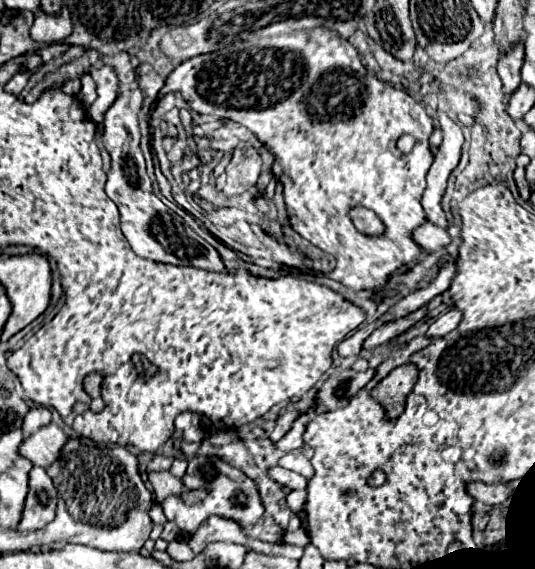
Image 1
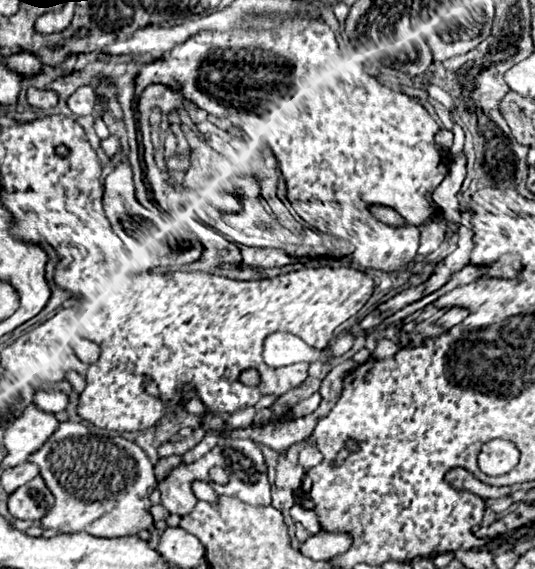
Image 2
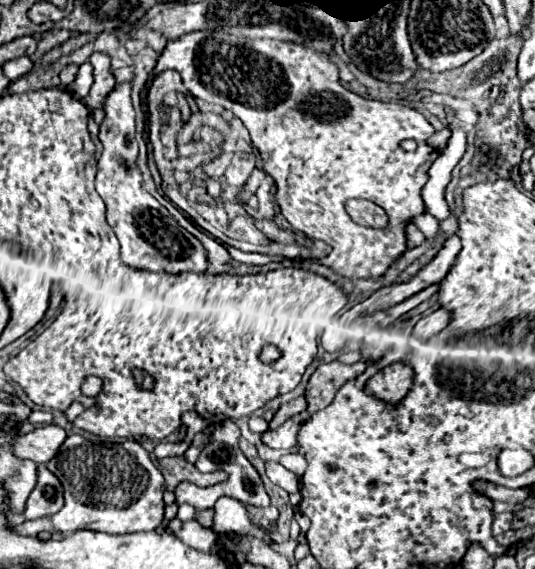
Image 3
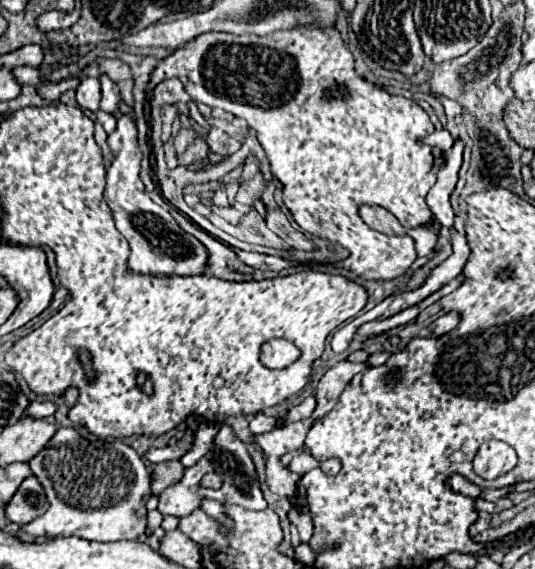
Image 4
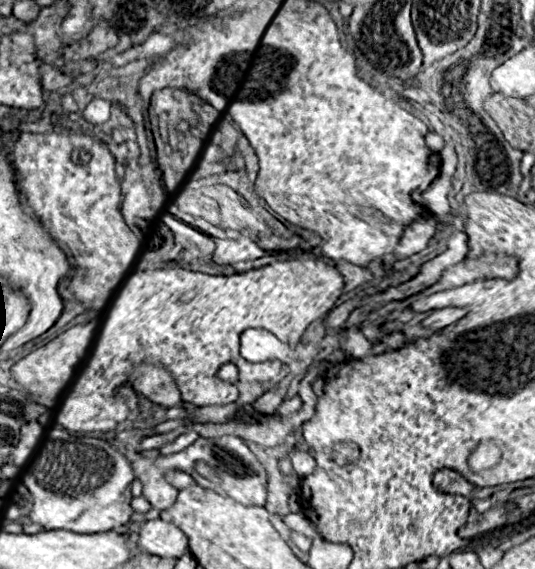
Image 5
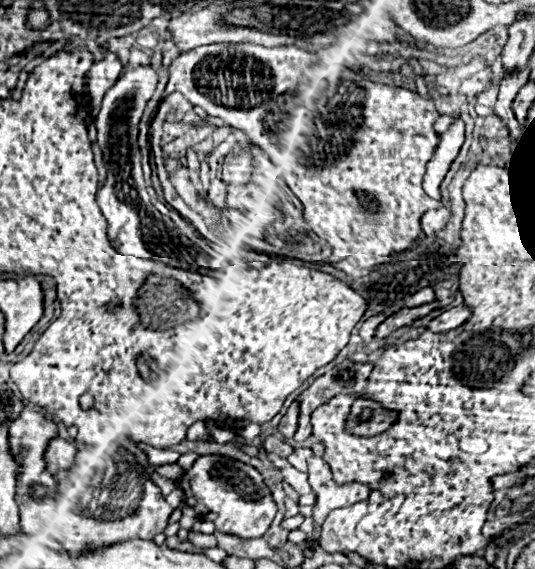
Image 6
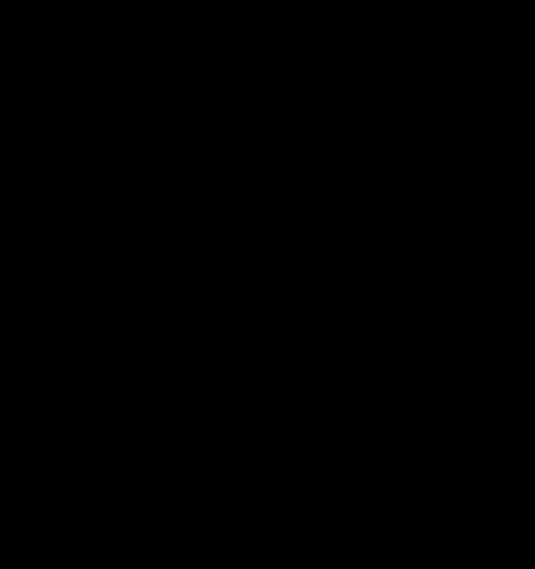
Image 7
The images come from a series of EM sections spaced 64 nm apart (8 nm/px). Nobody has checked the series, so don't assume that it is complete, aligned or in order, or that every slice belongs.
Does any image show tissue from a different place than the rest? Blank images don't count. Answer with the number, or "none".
none

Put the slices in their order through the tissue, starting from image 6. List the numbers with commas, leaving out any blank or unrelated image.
6, 1, 3, 4, 2, 5

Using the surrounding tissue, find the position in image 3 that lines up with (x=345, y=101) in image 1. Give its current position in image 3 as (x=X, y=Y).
(x=327, y=116)

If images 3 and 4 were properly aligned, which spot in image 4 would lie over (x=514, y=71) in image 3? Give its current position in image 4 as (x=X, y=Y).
(x=513, y=61)

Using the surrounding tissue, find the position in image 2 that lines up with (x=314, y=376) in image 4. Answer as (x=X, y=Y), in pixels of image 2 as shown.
(x=320, y=372)

